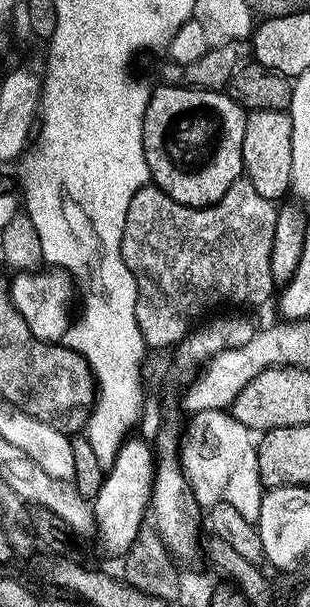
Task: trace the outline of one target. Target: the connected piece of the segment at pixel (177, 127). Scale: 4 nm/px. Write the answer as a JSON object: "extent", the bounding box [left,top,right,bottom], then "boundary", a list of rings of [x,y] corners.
{"extent":[143,84,246,209],"boundary":[[[158,84],[158,89],[154,88],[149,95],[149,106],[145,112],[143,119],[143,151],[145,152],[145,162],[149,168],[149,175],[152,184],[158,185],[159,188],[167,195],[171,195],[171,199],[175,199],[184,205],[190,205],[196,209],[202,209],[208,205],[214,205],[219,199],[223,199],[223,195],[227,195],[227,191],[231,187],[231,183],[235,183],[243,173],[243,131],[245,130],[246,110],[242,109],[228,92],[210,91],[208,89],[194,89],[180,85]]]}

